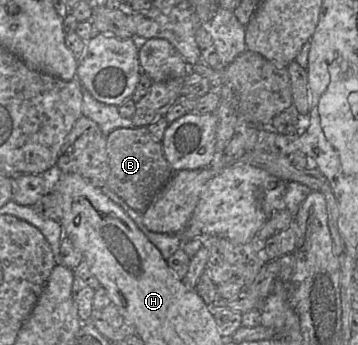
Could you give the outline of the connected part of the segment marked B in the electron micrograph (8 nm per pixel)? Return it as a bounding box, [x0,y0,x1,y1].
[106,127,174,213]

